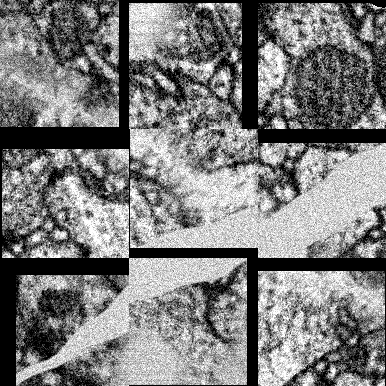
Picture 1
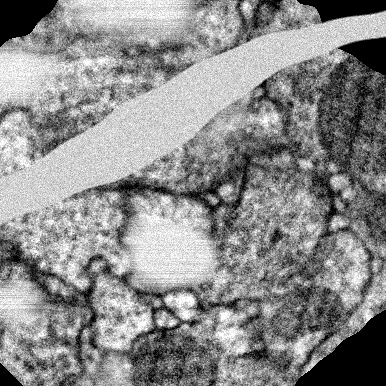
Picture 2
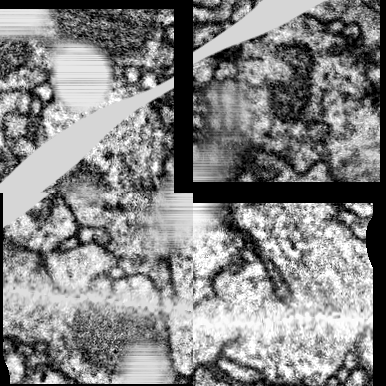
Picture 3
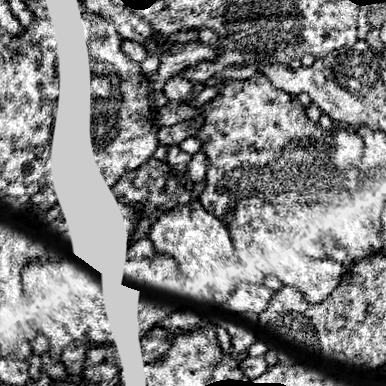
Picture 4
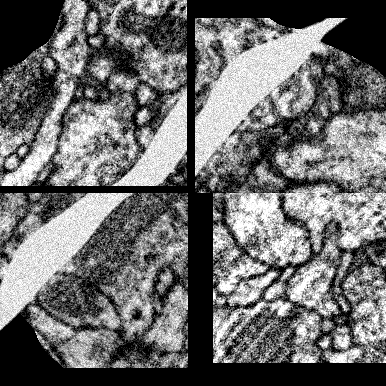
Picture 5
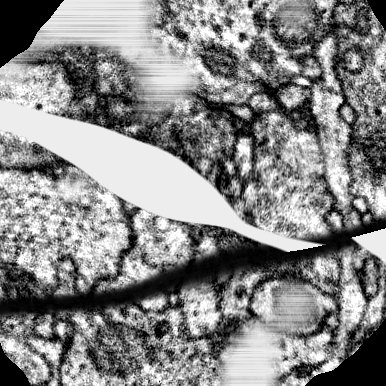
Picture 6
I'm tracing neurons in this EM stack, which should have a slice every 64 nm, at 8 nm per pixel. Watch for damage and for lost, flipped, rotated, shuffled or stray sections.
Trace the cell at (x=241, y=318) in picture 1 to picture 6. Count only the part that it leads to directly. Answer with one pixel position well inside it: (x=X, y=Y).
(x=32, y=220)

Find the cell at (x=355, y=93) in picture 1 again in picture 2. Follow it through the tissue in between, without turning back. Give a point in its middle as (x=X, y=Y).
(x=177, y=375)

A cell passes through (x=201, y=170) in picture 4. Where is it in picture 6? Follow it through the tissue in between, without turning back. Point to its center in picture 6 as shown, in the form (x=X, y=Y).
(x=243, y=151)

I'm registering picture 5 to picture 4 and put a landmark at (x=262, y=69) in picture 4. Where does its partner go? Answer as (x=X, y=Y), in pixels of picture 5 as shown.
(x=51, y=129)

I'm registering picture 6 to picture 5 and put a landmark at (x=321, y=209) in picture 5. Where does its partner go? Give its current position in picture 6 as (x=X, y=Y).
(x=86, y=247)

